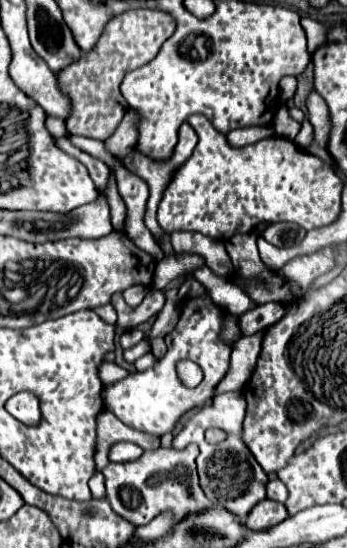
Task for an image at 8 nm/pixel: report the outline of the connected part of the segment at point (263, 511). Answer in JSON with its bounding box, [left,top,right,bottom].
[244,499,288,531]

